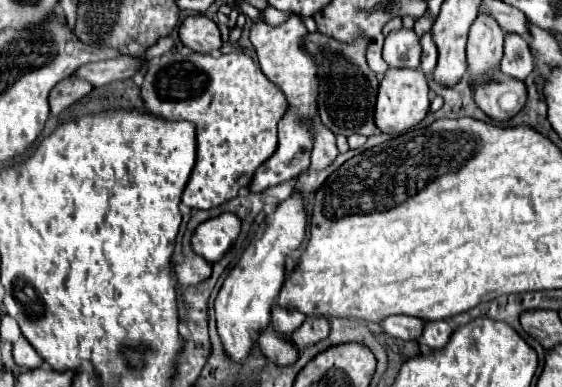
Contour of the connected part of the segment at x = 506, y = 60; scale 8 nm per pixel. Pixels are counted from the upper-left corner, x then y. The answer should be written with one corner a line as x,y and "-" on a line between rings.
506,35
504,57
500,61
500,67
502,67
502,73
506,73
508,77
514,77
514,79
520,79
520,81
524,81
532,73
532,69
534,69
532,53
530,53
528,41
524,37

